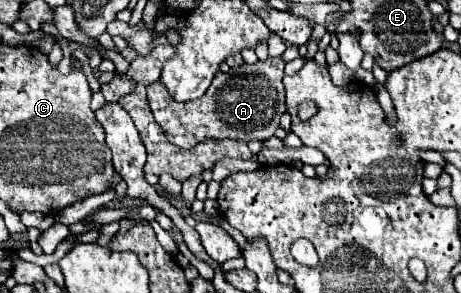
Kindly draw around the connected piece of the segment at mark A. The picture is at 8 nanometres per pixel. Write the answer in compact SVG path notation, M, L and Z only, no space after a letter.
M276 56L276 58L268 58L268 60L258 60L256 64L242 64L242 66L236 66L236 68L230 68L228 70L228 76L214 76L210 88L206 90L206 94L194 102L176 102L168 88L156 80L152 82L146 90L148 90L148 104L152 108L152 114L156 118L156 122L162 126L166 138L176 144L178 148L182 150L188 150L208 138L216 138L216 140L222 140L222 138L234 138L234 140L244 140L244 142L250 142L250 140L268 140L274 136L276 128L280 126L280 118L282 114L286 112L286 104L284 104L284 84L282 84L282 78L284 78L284 60L282 56Z

